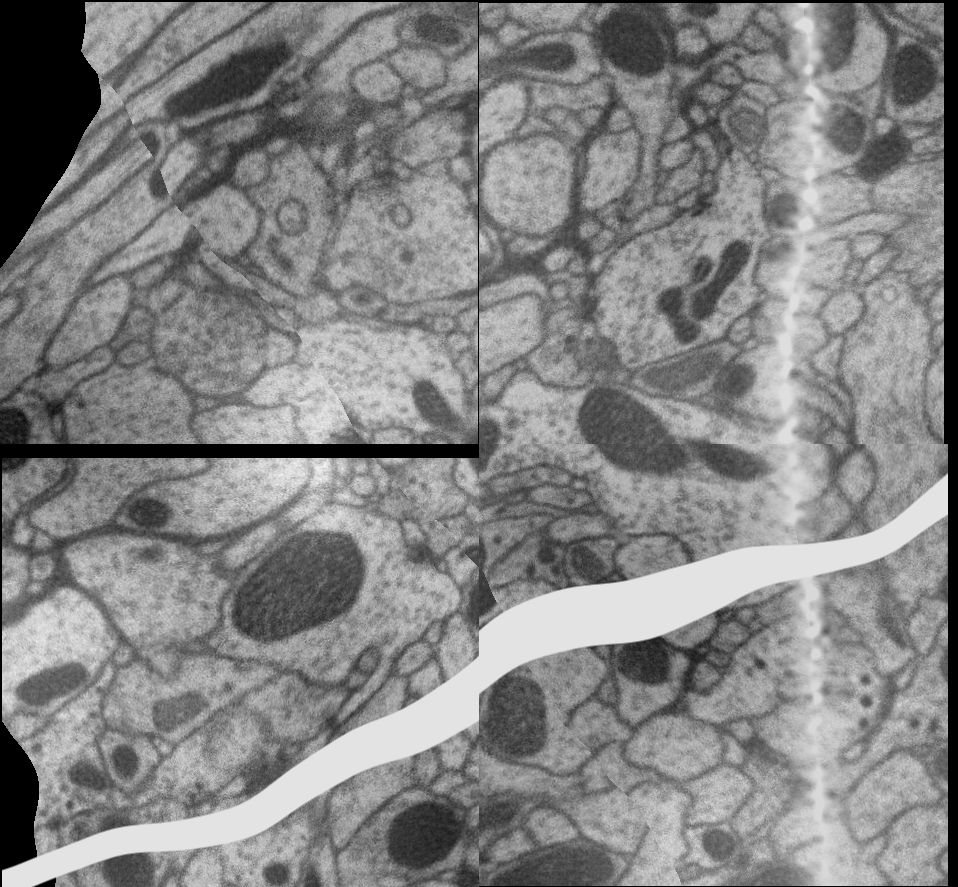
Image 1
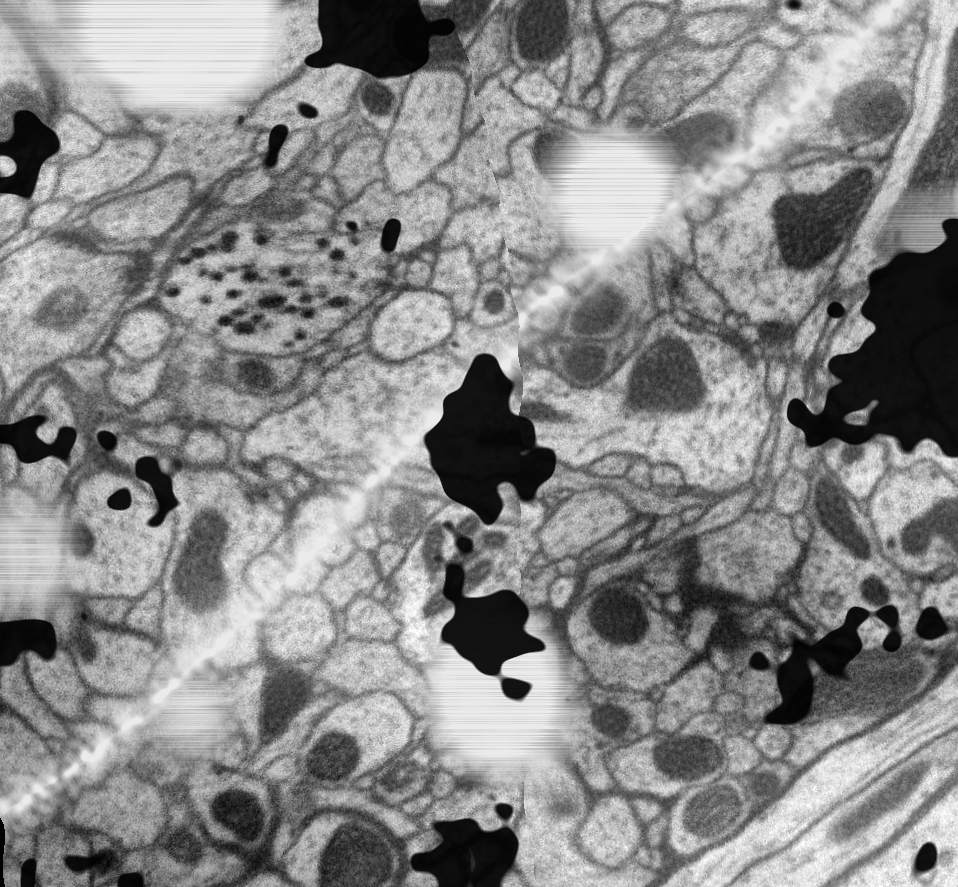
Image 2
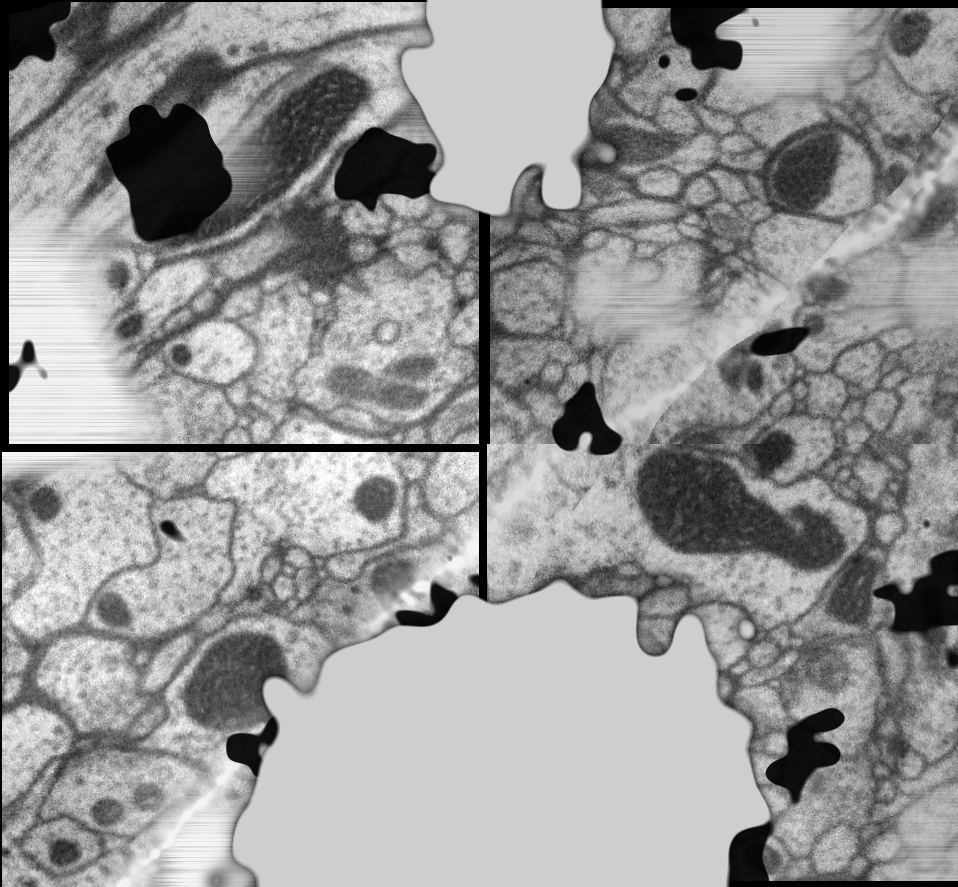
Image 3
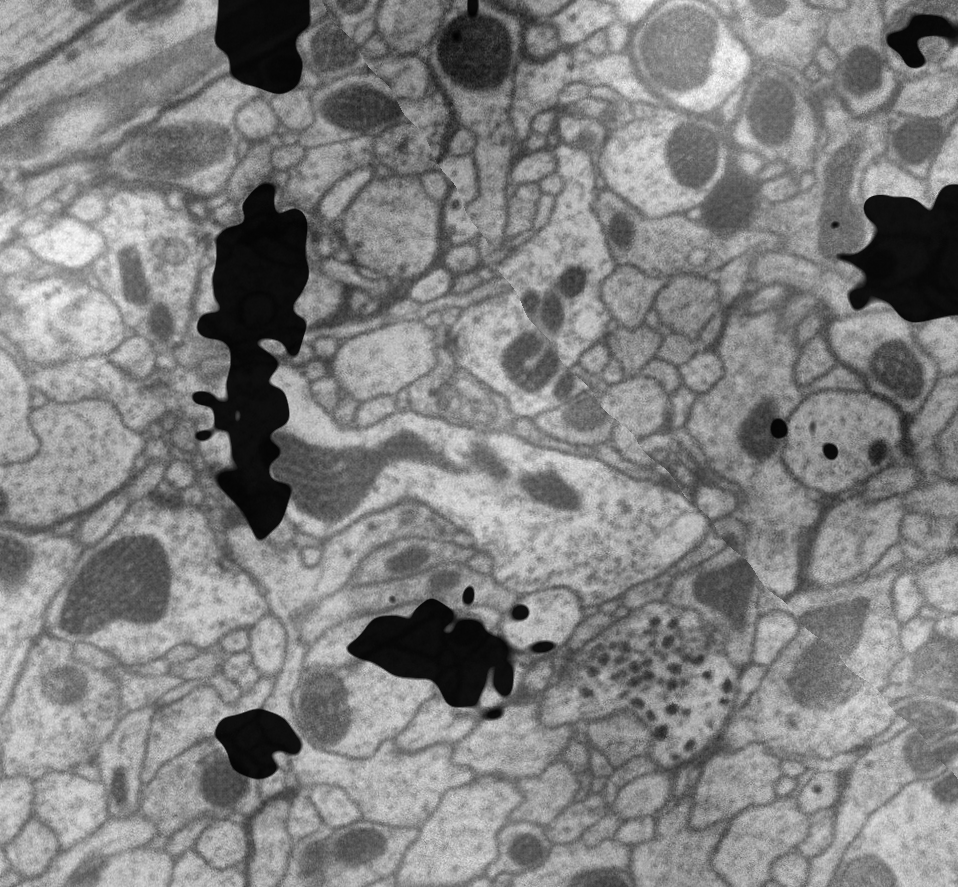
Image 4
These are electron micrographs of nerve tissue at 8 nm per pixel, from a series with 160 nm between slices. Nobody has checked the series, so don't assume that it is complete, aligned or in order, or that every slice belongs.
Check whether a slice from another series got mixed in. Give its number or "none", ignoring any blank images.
none

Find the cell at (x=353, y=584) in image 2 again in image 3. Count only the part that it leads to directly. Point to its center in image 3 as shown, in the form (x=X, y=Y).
(x=827, y=394)

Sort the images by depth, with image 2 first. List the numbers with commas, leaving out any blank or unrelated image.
2, 4, 1, 3

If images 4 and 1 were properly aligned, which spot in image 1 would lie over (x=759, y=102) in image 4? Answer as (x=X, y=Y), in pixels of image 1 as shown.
(x=904, y=77)

